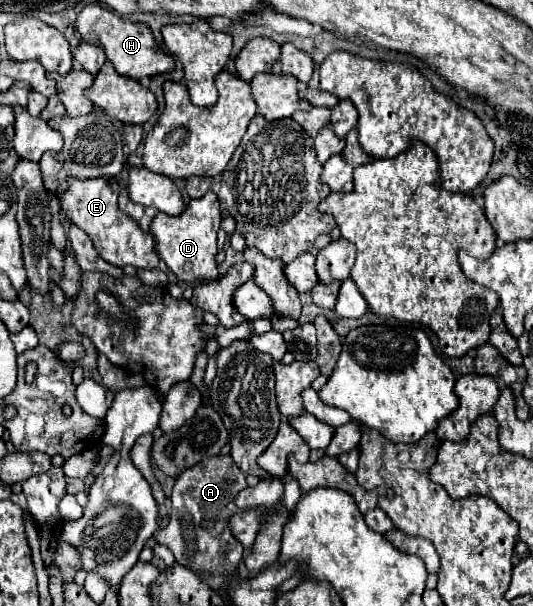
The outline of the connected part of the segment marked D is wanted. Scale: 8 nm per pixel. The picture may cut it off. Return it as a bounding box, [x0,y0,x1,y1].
[149,191,221,281]

